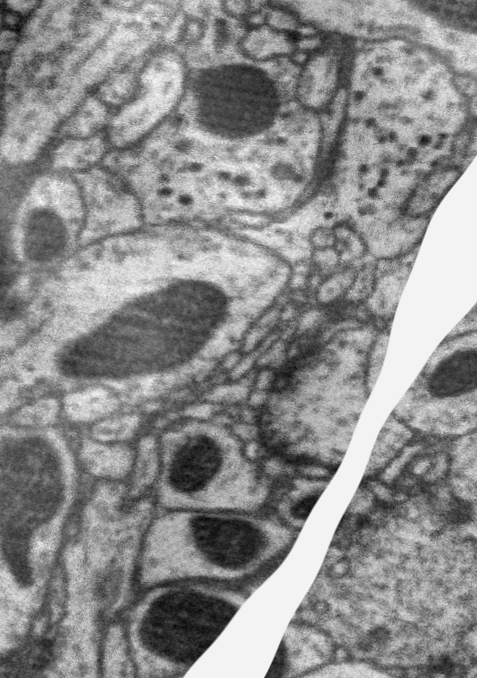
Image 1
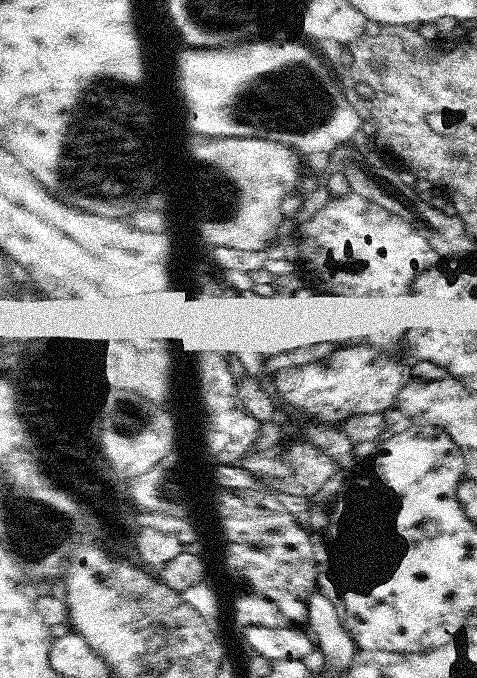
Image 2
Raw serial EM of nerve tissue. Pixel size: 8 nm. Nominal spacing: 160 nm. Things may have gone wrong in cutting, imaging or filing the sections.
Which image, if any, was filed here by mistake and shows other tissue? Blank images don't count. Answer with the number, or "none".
none

